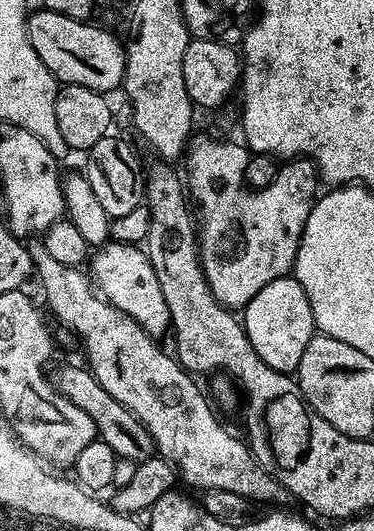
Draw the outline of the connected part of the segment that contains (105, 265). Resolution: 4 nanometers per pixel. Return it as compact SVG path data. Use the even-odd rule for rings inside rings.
M107 242L93 252L88 267L94 270L93 282L107 302L134 319L147 334L161 337L165 331L167 334L171 330L168 301L164 301L164 293L160 293L160 281L156 281L150 258L141 246L133 243Z

